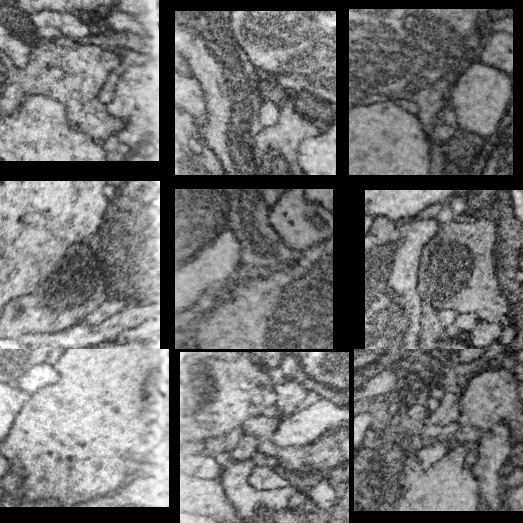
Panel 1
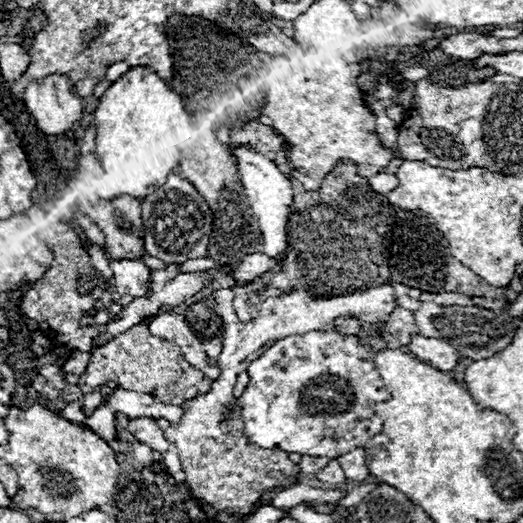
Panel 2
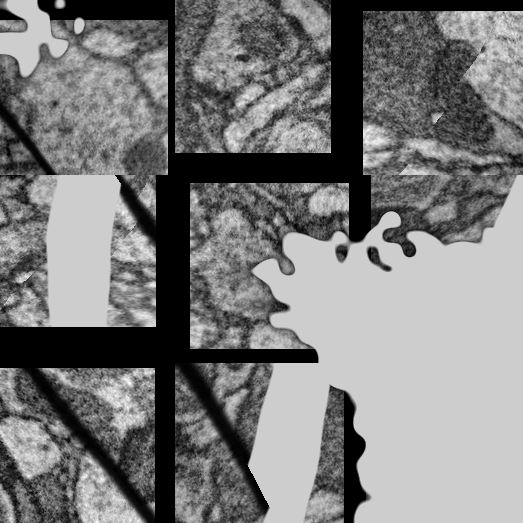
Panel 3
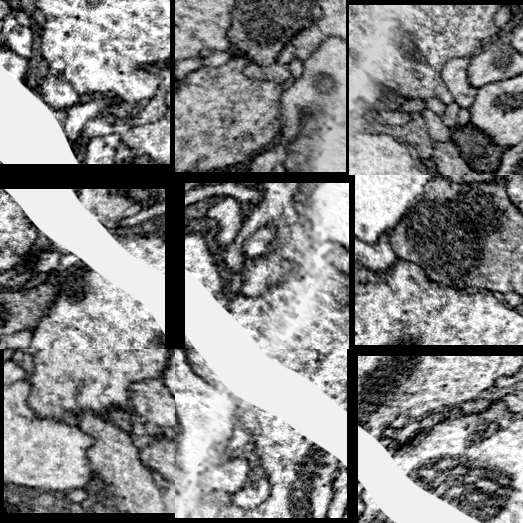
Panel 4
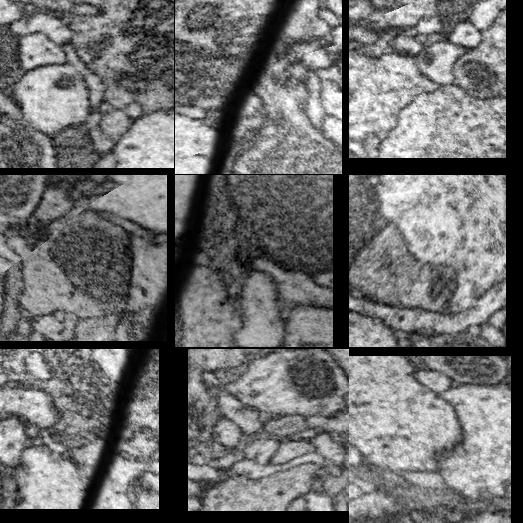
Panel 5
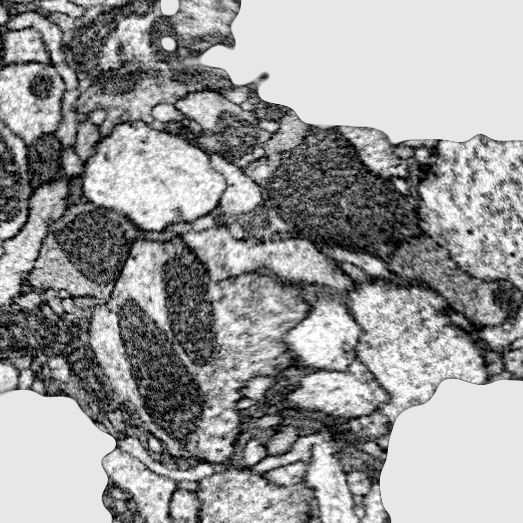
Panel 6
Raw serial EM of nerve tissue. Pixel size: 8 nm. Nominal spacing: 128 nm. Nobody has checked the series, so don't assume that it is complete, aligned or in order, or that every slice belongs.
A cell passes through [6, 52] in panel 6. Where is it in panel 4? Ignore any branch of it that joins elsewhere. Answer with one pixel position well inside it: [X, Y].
[502, 62]

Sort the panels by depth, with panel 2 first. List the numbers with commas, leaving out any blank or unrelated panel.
2, 3, 1, 5, 6, 4

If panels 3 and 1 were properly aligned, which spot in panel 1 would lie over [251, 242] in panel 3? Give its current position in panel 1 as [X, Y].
[469, 405]

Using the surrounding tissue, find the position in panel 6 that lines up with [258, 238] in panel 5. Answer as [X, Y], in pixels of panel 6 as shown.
[288, 226]

